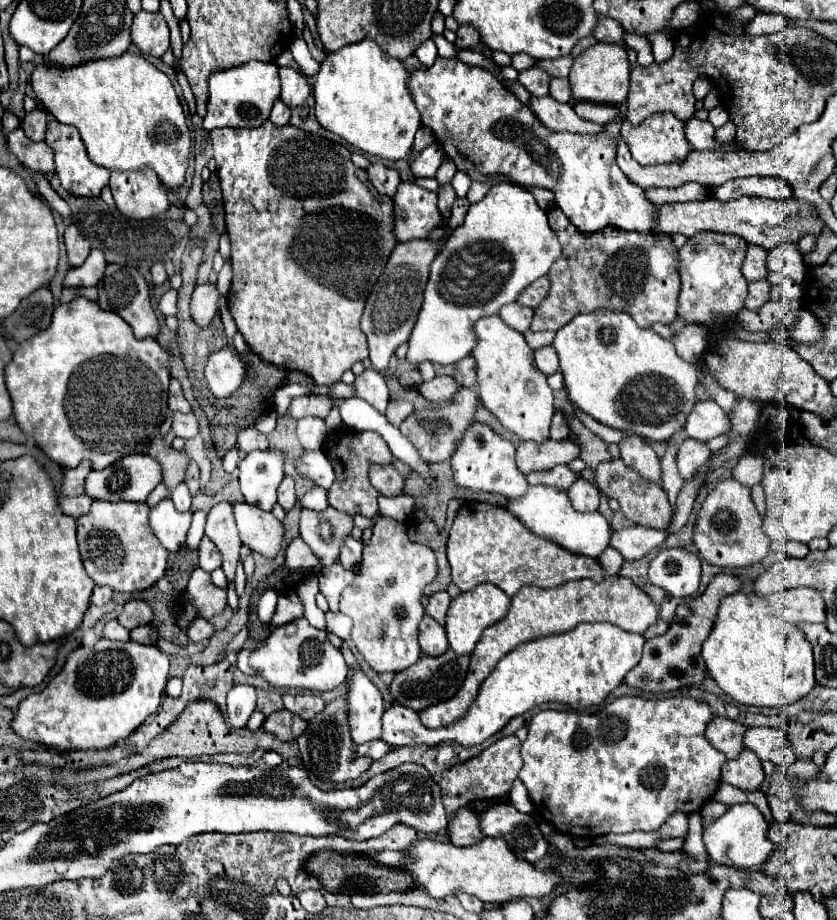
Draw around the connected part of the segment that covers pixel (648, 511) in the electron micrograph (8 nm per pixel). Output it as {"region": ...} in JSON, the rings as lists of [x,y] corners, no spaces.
{"region":[[[612,459],[612,461],[606,461],[606,463],[598,465],[598,469],[596,469],[596,483],[598,483],[598,489],[606,497],[618,499],[622,513],[632,523],[642,525],[642,527],[652,527],[652,529],[664,529],[664,527],[668,527],[668,523],[672,519],[672,507],[670,507],[668,497],[662,491],[662,487],[656,485],[656,483],[650,483],[650,481],[642,479],[634,469],[626,469],[626,465],[622,463],[622,459]]]}

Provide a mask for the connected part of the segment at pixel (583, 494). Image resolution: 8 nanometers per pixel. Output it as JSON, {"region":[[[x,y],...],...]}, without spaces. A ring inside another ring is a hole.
{"region":[[[582,477],[568,489],[568,495],[576,511],[598,511],[600,491]]]}

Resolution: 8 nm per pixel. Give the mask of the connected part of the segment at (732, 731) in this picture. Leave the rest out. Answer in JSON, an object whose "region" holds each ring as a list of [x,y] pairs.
{"region":[[[714,717],[706,735],[708,735],[708,741],[718,751],[722,751],[728,759],[736,759],[744,749],[744,743],[742,743],[744,731],[746,727],[742,723],[734,723],[732,719],[726,719],[726,717]]]}

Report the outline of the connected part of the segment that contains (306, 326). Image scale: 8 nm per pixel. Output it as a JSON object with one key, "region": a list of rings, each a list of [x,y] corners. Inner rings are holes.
{"region":[[[268,120],[256,128],[222,127],[222,129],[212,129],[210,139],[212,139],[212,147],[214,147],[214,159],[218,163],[218,177],[220,177],[222,197],[224,197],[226,231],[228,231],[228,237],[232,243],[234,279],[232,279],[232,287],[230,287],[230,295],[228,295],[228,307],[232,311],[236,325],[238,325],[238,331],[244,335],[248,347],[264,361],[268,361],[284,371],[306,371],[308,375],[314,375],[314,381],[318,385],[338,383],[346,369],[350,369],[356,361],[368,359],[366,337],[362,335],[358,323],[362,319],[366,297],[368,297],[370,289],[374,287],[376,279],[380,277],[380,273],[386,265],[386,259],[390,257],[390,251],[398,243],[398,239],[394,239],[394,227],[392,227],[392,199],[390,197],[382,199],[372,189],[370,181],[366,181],[368,179],[366,171],[358,169],[350,161],[350,153],[344,145],[338,145],[338,143],[328,141],[318,135],[314,139],[312,133],[302,131],[294,125],[274,127]]]}

